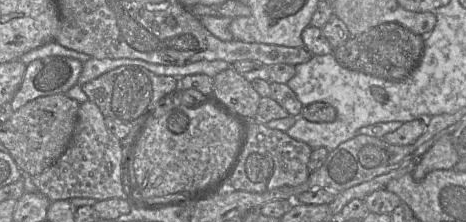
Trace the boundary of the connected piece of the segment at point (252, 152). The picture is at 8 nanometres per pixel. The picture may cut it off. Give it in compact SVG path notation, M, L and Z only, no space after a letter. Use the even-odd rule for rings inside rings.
M252 123L246 146L226 188L264 193L283 186L301 185L310 175L308 163L312 151L309 145L291 138L286 132Z

